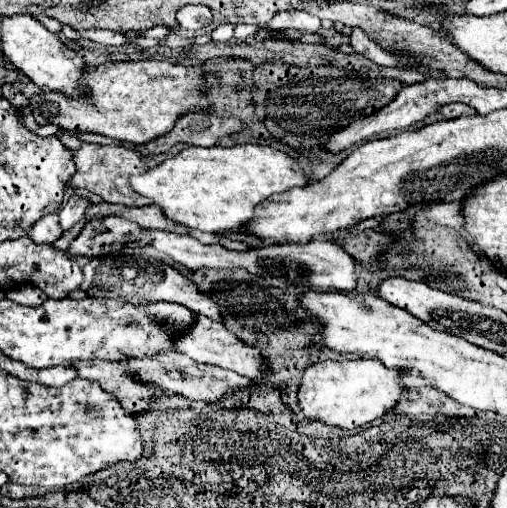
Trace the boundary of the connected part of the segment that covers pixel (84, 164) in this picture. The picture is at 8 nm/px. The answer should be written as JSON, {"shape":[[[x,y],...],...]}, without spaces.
{"shape":[[[83,143],[79,151],[73,151],[73,157],[77,163],[77,173],[69,181],[71,187],[81,187],[81,189],[87,189],[91,193],[97,193],[107,203],[121,203],[121,205],[129,205],[129,207],[145,207],[145,205],[153,203],[151,199],[137,195],[129,185],[131,175],[141,175],[149,169],[137,151],[121,147],[121,145],[103,147],[103,145]]]}

